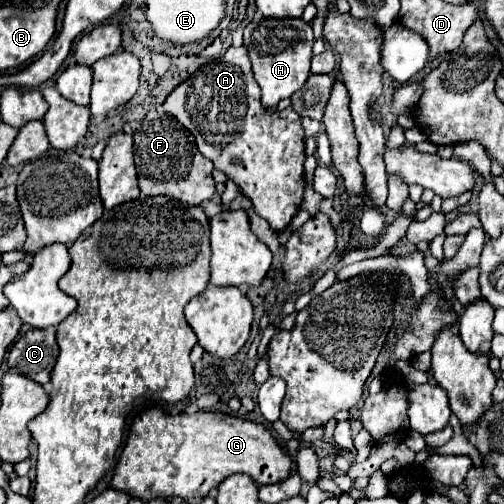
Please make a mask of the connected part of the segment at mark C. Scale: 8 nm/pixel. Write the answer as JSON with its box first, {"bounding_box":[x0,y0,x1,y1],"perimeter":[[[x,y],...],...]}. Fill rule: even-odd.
{"bounding_box":[9,328,59,384],"perimeter":[[[55,328],[27,330],[9,350],[9,368],[33,382],[47,384],[55,366],[59,348],[55,342]]]}

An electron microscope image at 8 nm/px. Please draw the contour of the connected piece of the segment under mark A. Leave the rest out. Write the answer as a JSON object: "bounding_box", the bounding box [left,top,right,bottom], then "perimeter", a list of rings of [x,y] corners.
{"bounding_box":[163,48,305,232],"perimeter":[[[229,48],[223,56],[201,66],[167,96],[163,108],[195,136],[199,152],[239,186],[241,194],[245,194],[253,202],[253,210],[261,218],[265,218],[273,230],[279,232],[291,222],[301,206],[305,190],[305,132],[301,130],[301,118],[297,112],[293,112],[293,108],[269,112],[261,106],[259,86],[253,78],[251,60],[245,48]]]}

